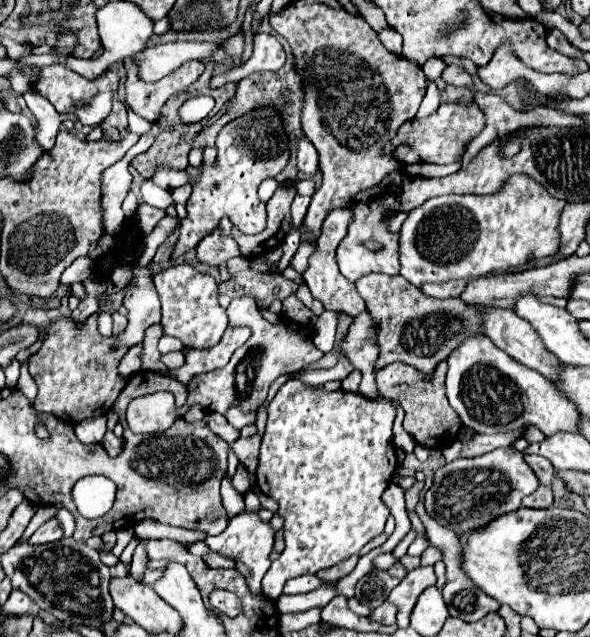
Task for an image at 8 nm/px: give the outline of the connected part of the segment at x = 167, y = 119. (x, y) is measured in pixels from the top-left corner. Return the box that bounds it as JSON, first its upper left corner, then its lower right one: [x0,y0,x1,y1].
[132,65,236,179]

